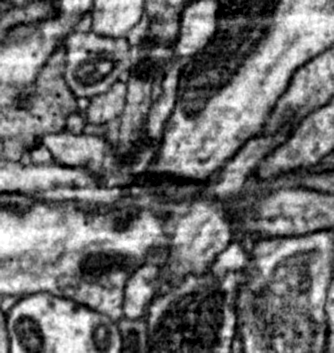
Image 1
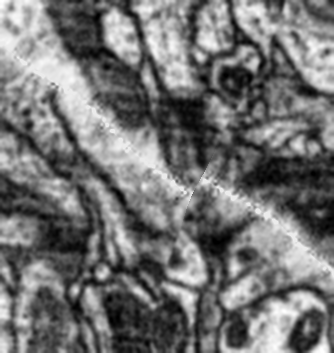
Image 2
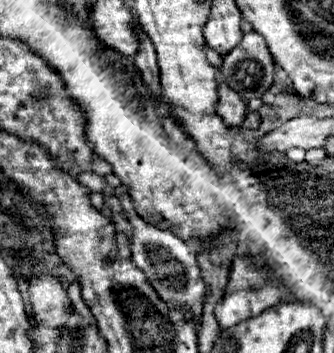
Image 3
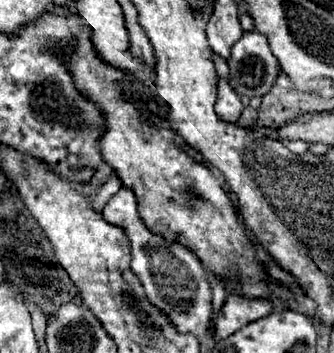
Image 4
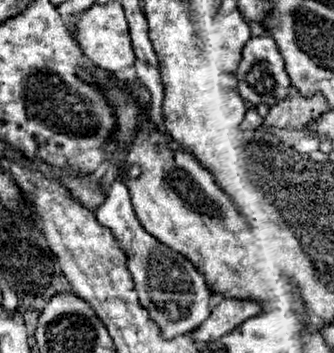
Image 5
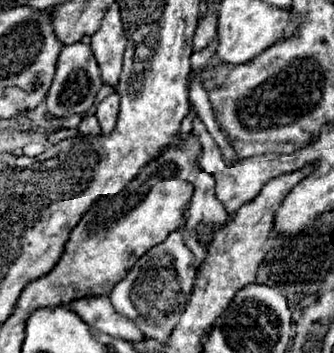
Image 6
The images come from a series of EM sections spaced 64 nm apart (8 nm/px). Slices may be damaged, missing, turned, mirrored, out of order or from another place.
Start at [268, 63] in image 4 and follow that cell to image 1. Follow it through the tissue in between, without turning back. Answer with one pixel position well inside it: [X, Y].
[93, 64]

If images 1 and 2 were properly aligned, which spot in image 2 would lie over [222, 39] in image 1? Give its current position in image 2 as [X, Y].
[103, 47]

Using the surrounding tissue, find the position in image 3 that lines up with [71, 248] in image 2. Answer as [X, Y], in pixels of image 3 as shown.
[76, 238]

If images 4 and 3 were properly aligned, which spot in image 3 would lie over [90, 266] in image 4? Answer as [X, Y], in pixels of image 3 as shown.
[87, 261]

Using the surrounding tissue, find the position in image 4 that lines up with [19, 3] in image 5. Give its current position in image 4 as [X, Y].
[25, 5]

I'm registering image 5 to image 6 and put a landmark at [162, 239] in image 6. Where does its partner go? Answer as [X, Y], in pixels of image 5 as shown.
[162, 244]

